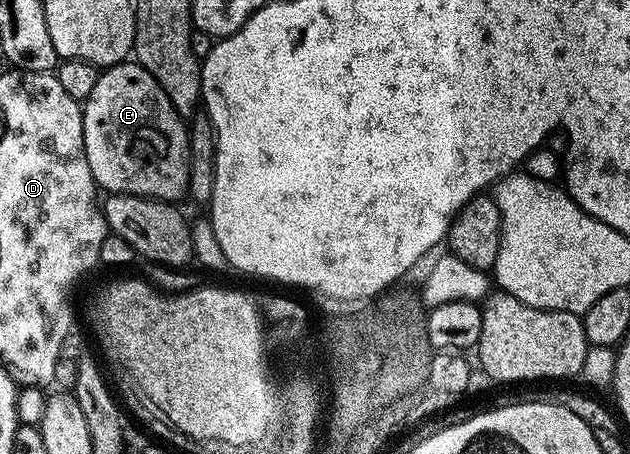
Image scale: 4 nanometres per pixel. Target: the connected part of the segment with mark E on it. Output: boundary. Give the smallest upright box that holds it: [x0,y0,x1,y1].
[82,62,189,202]

